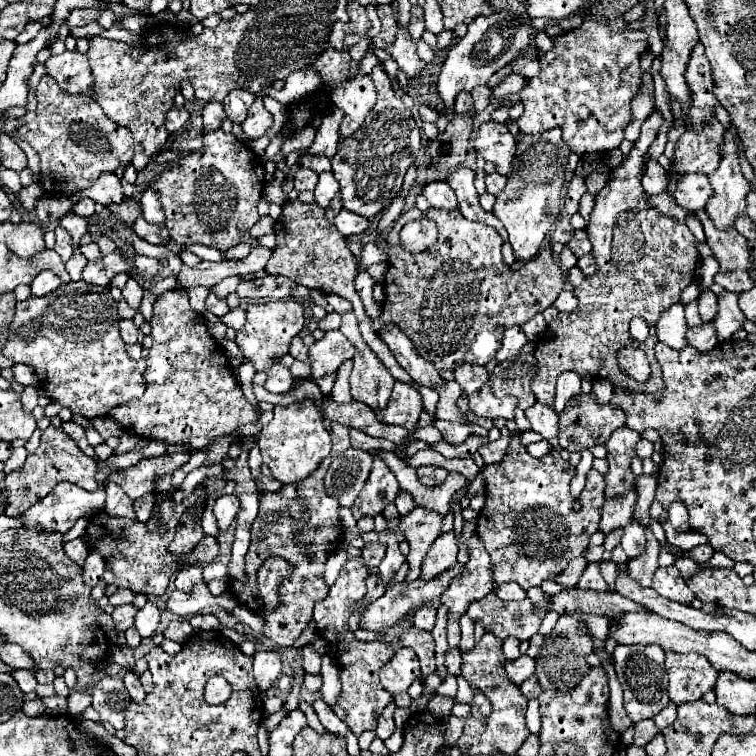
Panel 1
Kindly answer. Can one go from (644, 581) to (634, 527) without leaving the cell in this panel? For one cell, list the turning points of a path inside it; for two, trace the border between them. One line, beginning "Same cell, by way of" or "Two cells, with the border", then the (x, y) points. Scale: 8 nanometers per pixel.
Two cells, with the border (630, 560), (634, 560), (638, 557), (641, 557), (646, 550), (647, 536), (645, 528)

